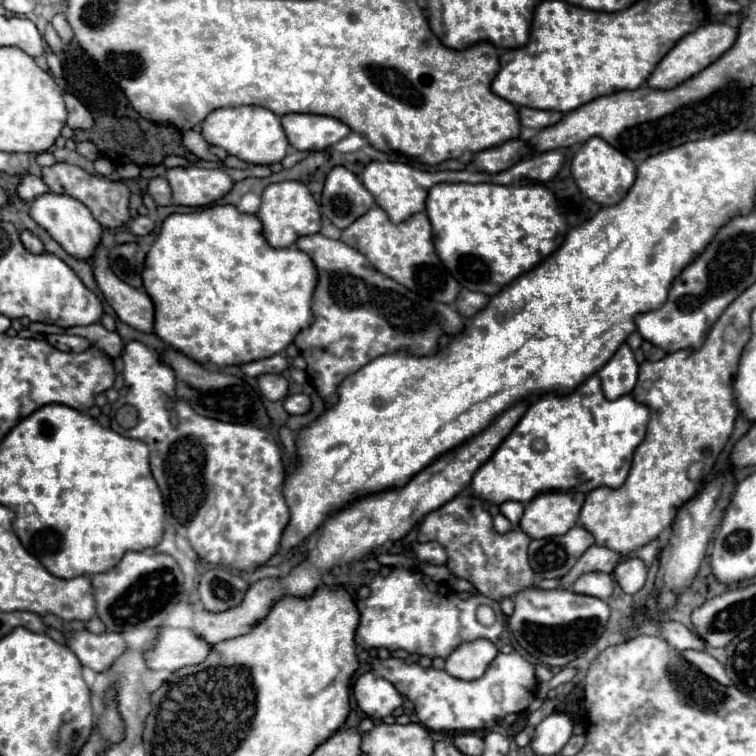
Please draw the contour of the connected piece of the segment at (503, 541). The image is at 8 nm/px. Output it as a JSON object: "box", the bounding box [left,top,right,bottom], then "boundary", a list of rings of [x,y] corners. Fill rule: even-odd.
{"box":[418,492,534,602],"boundary":[[[468,492],[458,494],[442,508],[430,512],[418,528],[418,540],[440,542],[448,552],[448,568],[458,578],[474,582],[472,586],[500,602],[506,596],[514,596],[516,592],[534,584],[534,572],[528,564],[528,544],[530,536],[524,532],[510,530],[506,534],[498,534],[492,526],[492,516],[482,500],[470,496]]]}

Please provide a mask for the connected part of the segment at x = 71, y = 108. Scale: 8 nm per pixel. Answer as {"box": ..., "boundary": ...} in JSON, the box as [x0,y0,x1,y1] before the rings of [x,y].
{"box":[64,94,94,130],"boundary":[[[72,94],[64,96],[66,108],[68,108],[68,126],[74,130],[88,130],[94,124],[94,118],[90,116],[90,110]]]}

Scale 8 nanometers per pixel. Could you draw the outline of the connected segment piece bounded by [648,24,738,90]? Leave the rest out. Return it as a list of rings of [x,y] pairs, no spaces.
[[[704,24],[702,28],[686,34],[682,40],[678,40],[678,44],[660,60],[660,66],[652,72],[652,76],[648,78],[648,86],[652,88],[660,88],[660,90],[668,90],[674,88],[678,84],[682,84],[684,80],[688,80],[690,76],[702,72],[702,68],[710,66],[714,60],[718,60],[718,56],[722,56],[722,52],[730,50],[734,44],[734,36],[738,36],[738,28],[730,26],[730,24]]]

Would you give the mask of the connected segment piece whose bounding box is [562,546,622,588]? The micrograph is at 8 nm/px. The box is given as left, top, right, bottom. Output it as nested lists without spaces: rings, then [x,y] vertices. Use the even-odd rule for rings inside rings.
[[[590,546],[590,548],[582,554],[582,558],[574,564],[574,568],[562,578],[562,586],[570,588],[572,582],[574,582],[580,574],[584,574],[584,572],[594,572],[594,570],[598,570],[598,572],[612,572],[612,570],[616,568],[616,564],[620,562],[620,558],[622,558],[622,556],[620,556],[618,552],[614,552],[614,550],[610,550],[610,548]]]

